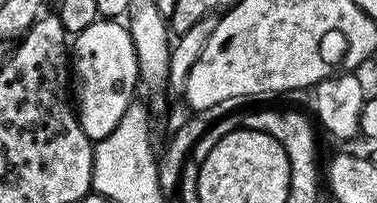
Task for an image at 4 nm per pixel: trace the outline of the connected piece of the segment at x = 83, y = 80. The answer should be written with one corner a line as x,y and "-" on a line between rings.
97,20
94,24
90,24
90,28
75,35
70,46
70,70
74,75
75,93
76,90
80,93
80,102
78,98
74,106
76,117
80,119
82,132
86,132
86,136
95,144
118,127
118,122
122,120
127,106
134,101
132,93
140,82
138,56
134,52
134,40
130,36
127,25
120,20

